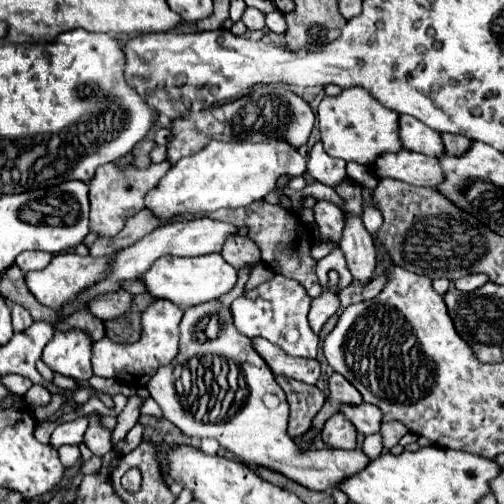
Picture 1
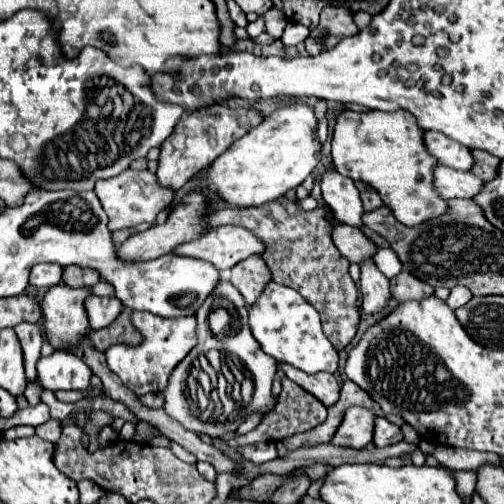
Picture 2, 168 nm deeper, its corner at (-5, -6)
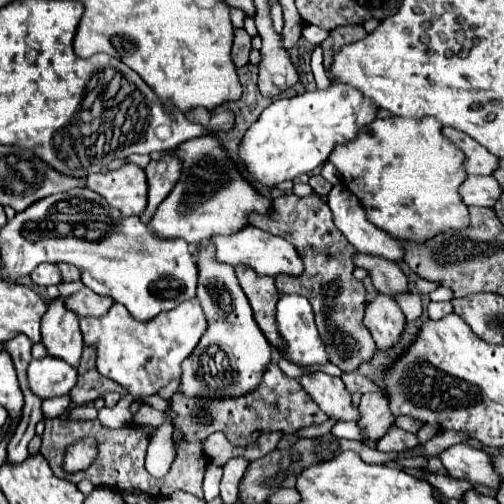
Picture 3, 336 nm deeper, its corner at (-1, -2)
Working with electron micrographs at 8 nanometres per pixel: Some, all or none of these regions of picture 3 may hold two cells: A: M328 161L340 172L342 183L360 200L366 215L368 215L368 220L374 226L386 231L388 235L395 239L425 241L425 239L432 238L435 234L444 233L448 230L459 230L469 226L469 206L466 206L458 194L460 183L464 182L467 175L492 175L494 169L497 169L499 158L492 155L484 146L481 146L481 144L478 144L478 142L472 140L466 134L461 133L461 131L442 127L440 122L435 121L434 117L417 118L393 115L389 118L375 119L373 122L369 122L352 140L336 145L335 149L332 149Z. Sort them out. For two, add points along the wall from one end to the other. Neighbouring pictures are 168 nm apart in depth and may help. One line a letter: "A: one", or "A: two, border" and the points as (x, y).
A: two, border (443, 127), (441, 130), (442, 134), (462, 154), (462, 166), (467, 174)

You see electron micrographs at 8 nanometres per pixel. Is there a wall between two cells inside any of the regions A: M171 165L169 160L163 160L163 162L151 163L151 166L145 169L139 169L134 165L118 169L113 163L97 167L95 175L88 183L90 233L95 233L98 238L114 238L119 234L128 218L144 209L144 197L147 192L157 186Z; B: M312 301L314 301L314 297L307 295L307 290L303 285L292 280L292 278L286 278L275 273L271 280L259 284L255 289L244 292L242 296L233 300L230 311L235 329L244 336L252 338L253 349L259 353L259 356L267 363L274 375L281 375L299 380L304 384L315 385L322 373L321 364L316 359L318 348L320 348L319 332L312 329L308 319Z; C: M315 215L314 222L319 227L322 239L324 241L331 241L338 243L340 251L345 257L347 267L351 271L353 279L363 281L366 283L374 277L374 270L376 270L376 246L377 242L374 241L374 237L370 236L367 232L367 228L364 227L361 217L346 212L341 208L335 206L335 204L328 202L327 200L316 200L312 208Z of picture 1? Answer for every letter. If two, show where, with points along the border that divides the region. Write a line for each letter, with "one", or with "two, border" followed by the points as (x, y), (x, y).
A: one
B: two, border (252, 339), (254, 337), (264, 338), (278, 345), (289, 355), (315, 359)
C: two, border (344, 211), (343, 225), (338, 242)

